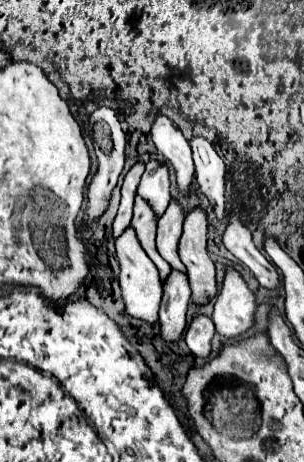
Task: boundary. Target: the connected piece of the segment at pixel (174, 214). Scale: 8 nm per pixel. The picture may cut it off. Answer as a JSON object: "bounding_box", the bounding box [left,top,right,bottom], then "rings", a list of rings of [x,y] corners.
{"bounding_box":[157,200,185,272],"rings":[[[171,200],[169,208],[157,222],[157,248],[159,248],[161,256],[171,264],[173,270],[185,272],[185,266],[177,254],[181,226],[183,226],[183,208],[175,200]]]}

